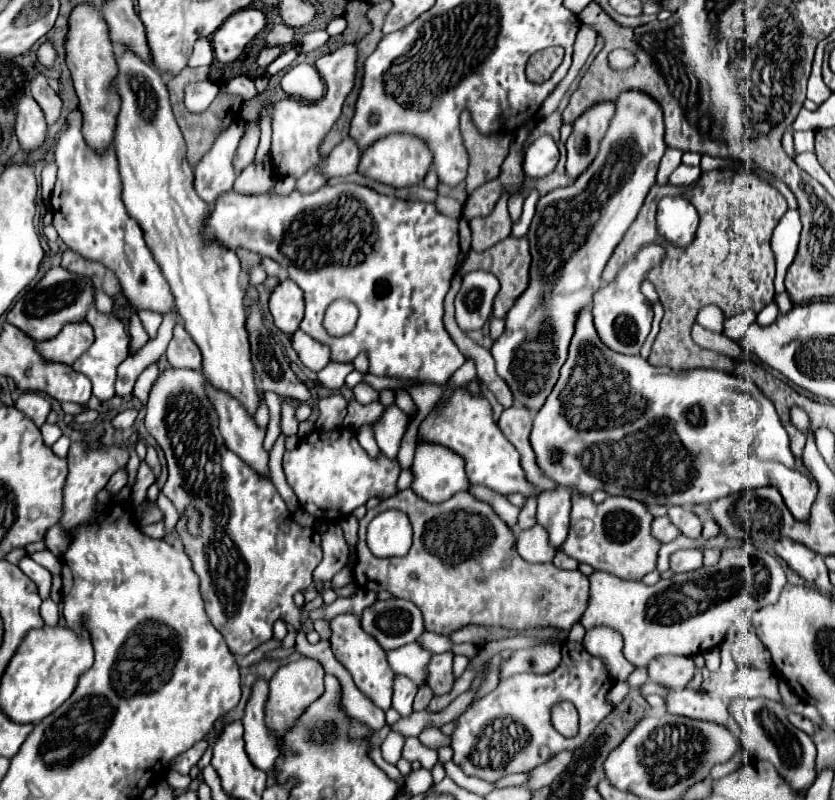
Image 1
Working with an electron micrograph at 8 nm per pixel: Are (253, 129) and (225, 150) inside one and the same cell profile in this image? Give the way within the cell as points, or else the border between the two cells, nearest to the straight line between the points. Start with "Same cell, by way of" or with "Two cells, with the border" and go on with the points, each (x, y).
Two cells, with the border (238, 173), (236, 173), (234, 167), (234, 157), (241, 138), (245, 135), (248, 123)

